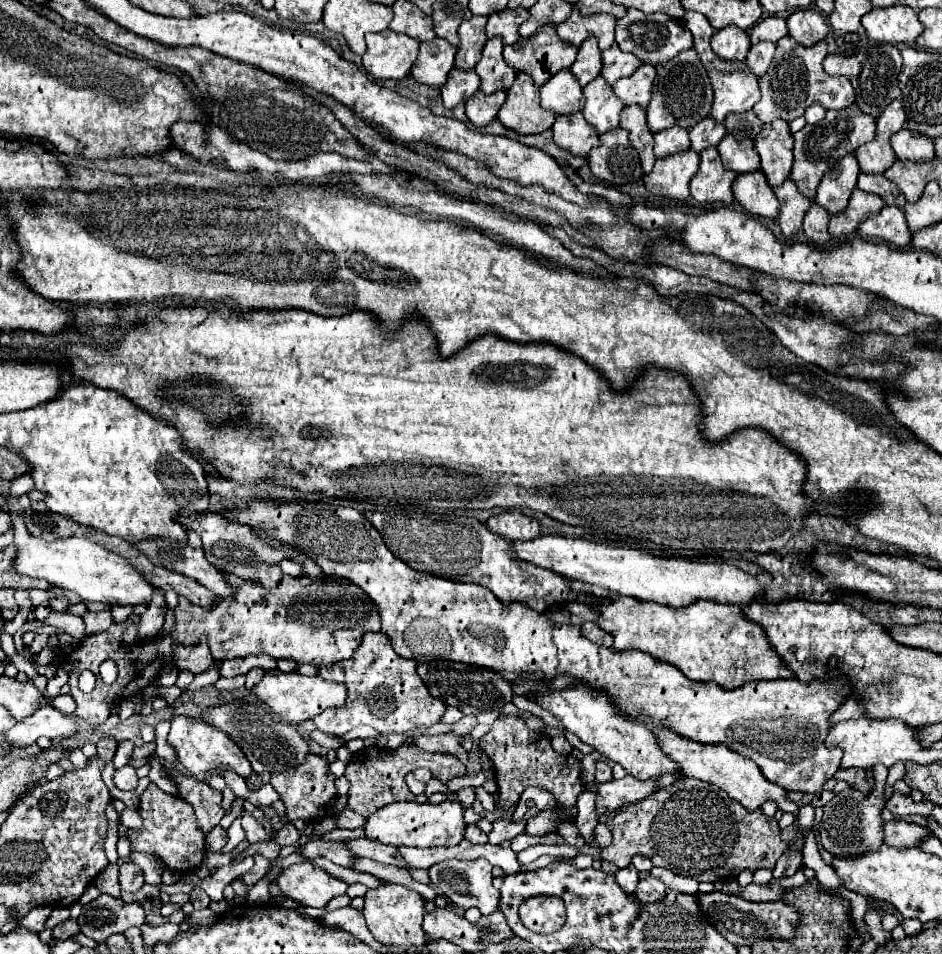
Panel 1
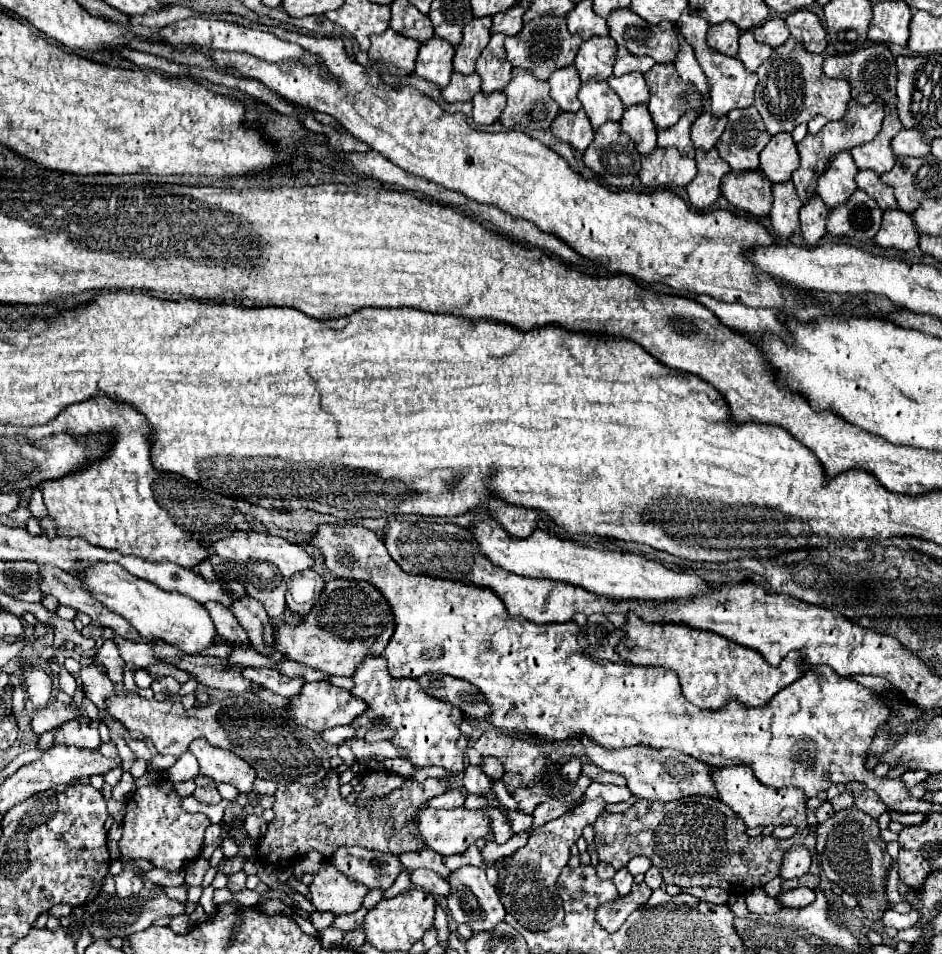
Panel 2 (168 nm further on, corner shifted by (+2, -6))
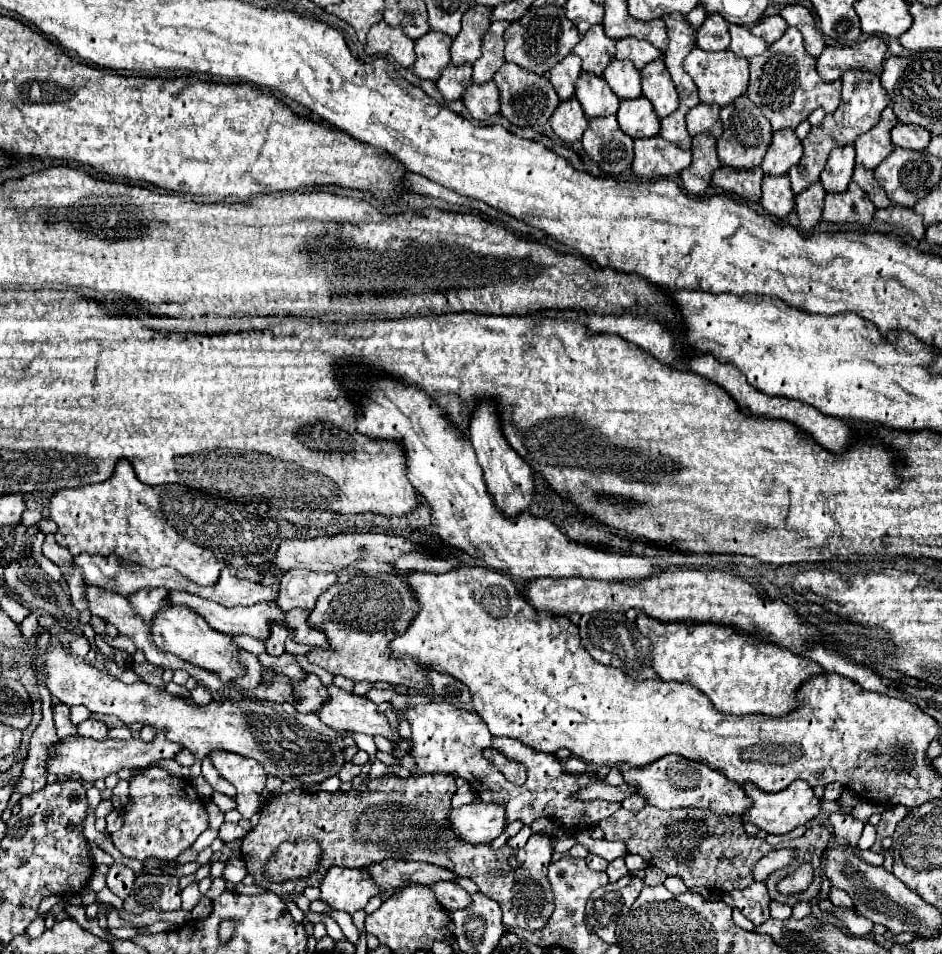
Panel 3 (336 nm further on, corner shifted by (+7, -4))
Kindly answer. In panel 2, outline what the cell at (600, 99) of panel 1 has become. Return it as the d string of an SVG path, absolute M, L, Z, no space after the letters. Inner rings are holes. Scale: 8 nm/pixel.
M607 81L583 83L579 89L579 101L583 103L583 109L595 131L607 121L619 121L625 111L625 105L621 99L617 99Z

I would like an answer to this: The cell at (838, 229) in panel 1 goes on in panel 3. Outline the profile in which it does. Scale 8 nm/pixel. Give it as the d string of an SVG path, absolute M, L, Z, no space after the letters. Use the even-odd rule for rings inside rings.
M852 181L844 193L830 193L824 197L824 221L834 223L860 223L868 225L874 217L876 207L868 195Z

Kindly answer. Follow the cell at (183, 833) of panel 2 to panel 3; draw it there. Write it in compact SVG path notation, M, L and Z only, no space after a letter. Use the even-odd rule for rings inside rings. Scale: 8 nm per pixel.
M148 767L134 771L130 777L130 801L124 807L124 825L112 833L114 847L130 859L176 859L188 849L202 831L208 829L208 813L200 801L194 785L186 779L170 775L162 767Z

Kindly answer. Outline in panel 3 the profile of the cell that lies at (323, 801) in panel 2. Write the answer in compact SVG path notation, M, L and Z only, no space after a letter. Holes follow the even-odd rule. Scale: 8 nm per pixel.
M422 773L408 779L384 775L370 780L348 792L310 793L294 789L266 801L260 809L258 825L242 839L240 847L248 873L254 877L254 885L276 895L302 895L310 885L320 887L324 875L334 865L360 869L386 859L424 861L450 869L458 877L472 879L486 897L492 897L500 905L506 929L544 929L554 911L552 887L546 879L554 839L532 835L522 849L512 849L508 845L492 849L488 843L468 845L452 831L448 821L452 809L450 801L456 793L452 775ZM300 837L316 837L322 843L324 859L318 871L306 879L292 879L286 883L264 881L262 871L268 857L280 847L280 843L296 841Z

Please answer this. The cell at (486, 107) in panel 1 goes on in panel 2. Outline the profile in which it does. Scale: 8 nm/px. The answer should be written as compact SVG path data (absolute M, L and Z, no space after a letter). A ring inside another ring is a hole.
M495 91L493 95L477 93L473 97L473 121L477 125L489 125L499 121L501 113L505 109L505 93Z

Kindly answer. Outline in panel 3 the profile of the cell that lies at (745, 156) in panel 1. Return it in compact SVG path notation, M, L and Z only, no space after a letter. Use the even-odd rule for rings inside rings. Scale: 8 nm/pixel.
M738 97L720 111L724 133L718 139L718 159L722 165L736 167L736 169L752 169L758 167L766 155L768 145L772 143L772 125L760 113L760 109L746 97Z

